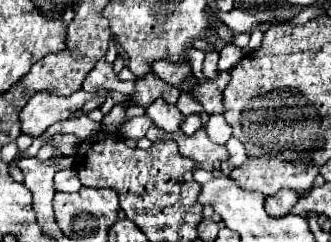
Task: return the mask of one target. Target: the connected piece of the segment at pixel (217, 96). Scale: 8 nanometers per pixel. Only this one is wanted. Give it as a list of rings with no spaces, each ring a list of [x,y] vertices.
[[[219,72],[217,80],[207,80],[195,86],[195,96],[207,114],[223,114],[223,90],[229,82],[229,72]]]

